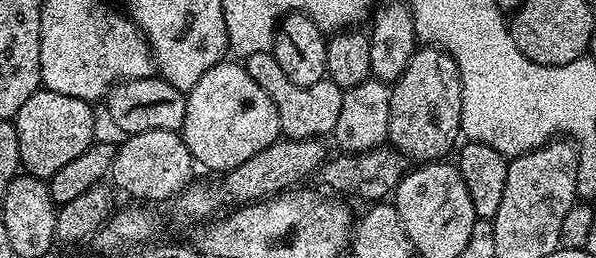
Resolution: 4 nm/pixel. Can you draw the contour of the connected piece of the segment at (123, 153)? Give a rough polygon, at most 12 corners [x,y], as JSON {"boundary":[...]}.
{"boundary":[[178,131],[131,133],[112,181],[142,203],[177,198],[194,177]]}

